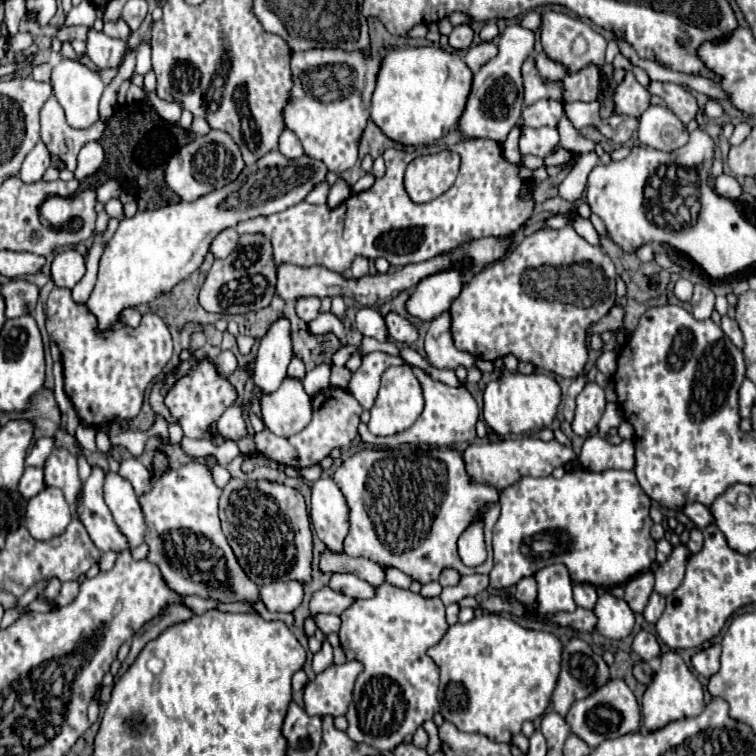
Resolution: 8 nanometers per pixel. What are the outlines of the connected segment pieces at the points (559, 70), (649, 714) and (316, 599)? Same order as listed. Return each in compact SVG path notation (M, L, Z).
M544 52L536 54L536 66L538 66L540 76L544 80L550 80L550 82L562 80L568 74L568 70L566 70L564 64L556 64L556 60L548 60L548 56L544 56Z
M676 652L662 654L658 664L660 666L656 670L656 676L646 688L642 698L642 718L644 718L644 728L648 732L656 732L666 724L670 724L672 720L698 716L704 710L704 690L696 674L690 670L690 666Z
M328 586L314 592L312 598L310 598L309 612L310 616L314 618L317 614L322 612L328 612L328 614L342 614L354 600L340 594L340 592L334 592L330 590Z

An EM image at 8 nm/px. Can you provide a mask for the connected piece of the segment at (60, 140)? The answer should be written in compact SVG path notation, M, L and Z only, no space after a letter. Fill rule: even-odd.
M50 96L46 100L46 104L42 106L42 112L40 112L42 142L72 172L76 168L76 156L78 156L80 148L92 140L100 140L104 128L106 128L106 120L104 122L98 120L94 126L90 126L86 130L76 130L76 128L68 126L64 112L62 112L62 108L54 96Z

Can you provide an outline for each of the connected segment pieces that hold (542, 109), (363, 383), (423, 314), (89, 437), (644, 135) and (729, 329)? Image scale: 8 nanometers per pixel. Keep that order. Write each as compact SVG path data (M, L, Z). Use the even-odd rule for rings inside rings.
M538 100L532 106L522 110L522 122L528 128L542 128L542 126L556 126L562 118L562 102L556 100Z
M384 352L364 356L362 366L354 372L346 390L352 392L352 396L356 396L356 400L360 402L362 408L370 408L370 404L374 402L374 398L378 394L382 372L388 366L396 366L396 364L406 364L406 362L400 356L394 358L394 356L388 356Z
M454 266L452 270L424 278L410 294L404 308L410 316L422 322L430 322L450 310L450 304L458 298L460 290L462 290L462 274L460 266Z
M78 424L78 428L76 428L76 438L78 438L78 442L80 442L86 450L90 450L90 452L98 452L98 448L96 448L96 444L94 444L94 436L96 436L96 430L94 430L94 428L84 428L84 424Z
M650 106L638 124L640 144L672 152L688 142L688 130L680 118L666 106Z
M722 316L722 322L720 322L720 326L722 326L722 330L724 330L724 334L734 342L734 344L742 344L742 332L740 332L740 328L738 328L738 324L732 320L732 318L728 318L728 316Z

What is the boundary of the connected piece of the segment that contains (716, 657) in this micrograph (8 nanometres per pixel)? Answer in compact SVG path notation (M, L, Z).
M712 644L710 648L704 648L692 656L692 666L698 674L710 678L720 668L720 644Z

